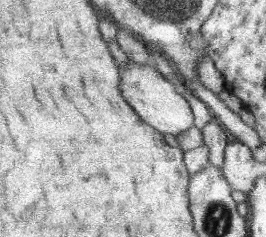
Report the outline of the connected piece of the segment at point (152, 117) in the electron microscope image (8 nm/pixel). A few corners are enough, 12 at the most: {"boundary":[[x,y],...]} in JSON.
{"boundary":[[153,63],[120,69],[122,95],[162,133],[194,126],[181,85]]}

